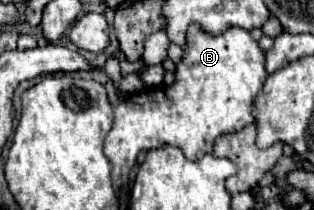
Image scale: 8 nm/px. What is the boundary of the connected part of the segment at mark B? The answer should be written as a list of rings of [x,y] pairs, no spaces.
[[[191,24],[187,30],[185,52],[183,60],[175,66],[175,80],[171,86],[147,88],[131,98],[131,102],[125,102],[123,98],[113,108],[115,120],[105,138],[105,156],[113,166],[111,180],[115,190],[127,184],[129,170],[139,152],[177,146],[187,160],[195,162],[213,152],[213,144],[219,136],[239,132],[253,122],[253,98],[267,78],[265,56],[257,40],[239,26],[231,26],[221,34],[209,34],[201,26]]]

